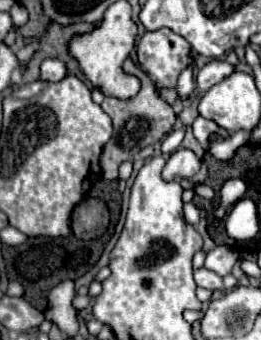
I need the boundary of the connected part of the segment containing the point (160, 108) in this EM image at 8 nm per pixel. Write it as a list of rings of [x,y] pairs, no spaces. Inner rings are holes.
[[[127,59],[123,63],[123,71],[125,73],[133,73],[139,81],[141,81],[141,89],[135,97],[129,97],[129,99],[117,99],[117,97],[105,97],[105,101],[101,103],[103,111],[111,117],[113,121],[113,139],[107,141],[107,145],[103,147],[103,153],[101,153],[101,171],[103,171],[103,177],[113,181],[117,179],[117,169],[123,161],[129,161],[133,159],[133,155],[137,153],[137,147],[143,149],[155,141],[161,141],[167,133],[171,133],[173,129],[173,123],[175,123],[175,113],[171,109],[171,105],[167,105],[155,85],[151,83],[149,75],[143,73],[139,69],[139,65],[135,65],[131,59]]]

